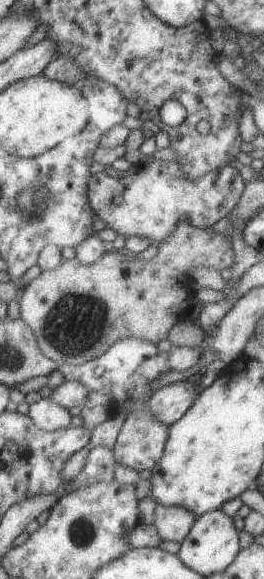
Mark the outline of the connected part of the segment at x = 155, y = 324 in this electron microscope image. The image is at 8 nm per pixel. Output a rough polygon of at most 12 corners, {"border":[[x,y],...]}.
{"border":[[182,224],[152,260],[111,243],[24,287],[52,360],[120,339],[160,344],[190,319],[194,266],[234,268],[227,232]]}

